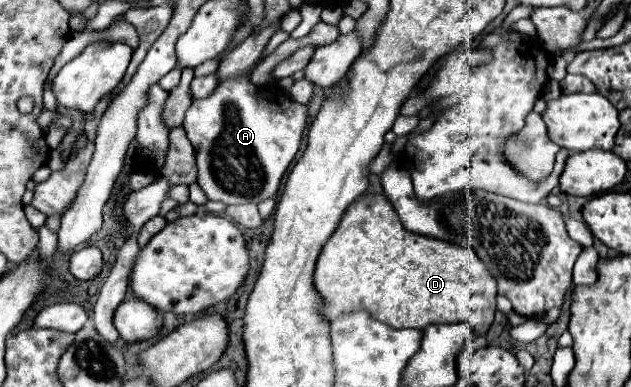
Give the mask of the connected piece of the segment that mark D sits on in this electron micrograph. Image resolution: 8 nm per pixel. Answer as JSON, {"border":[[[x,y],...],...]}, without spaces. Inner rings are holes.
{"border":[[[365,195],[345,211],[339,227],[321,249],[313,285],[323,299],[321,313],[329,323],[333,323],[339,315],[349,315],[351,311],[367,311],[373,319],[387,323],[393,329],[425,329],[427,325],[441,323],[467,323],[477,337],[489,331],[495,316],[497,285],[475,251],[409,233],[403,229],[385,195]]]}

